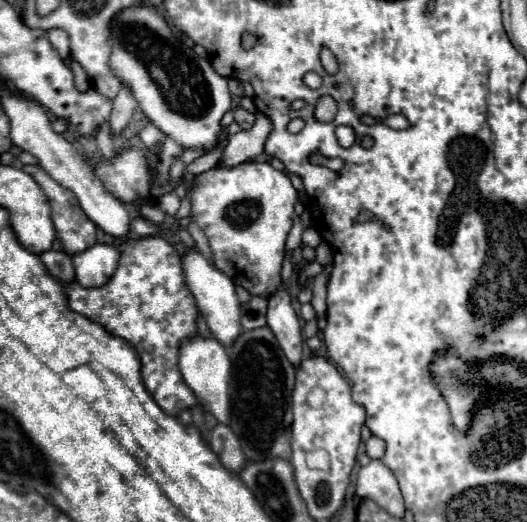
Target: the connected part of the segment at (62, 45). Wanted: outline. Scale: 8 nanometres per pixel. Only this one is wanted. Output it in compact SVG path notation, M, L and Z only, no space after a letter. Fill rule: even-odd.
M52 28L52 30L48 32L48 38L50 38L52 46L60 52L62 58L68 58L68 56L70 56L70 40L68 40L68 34L66 34L64 30Z

